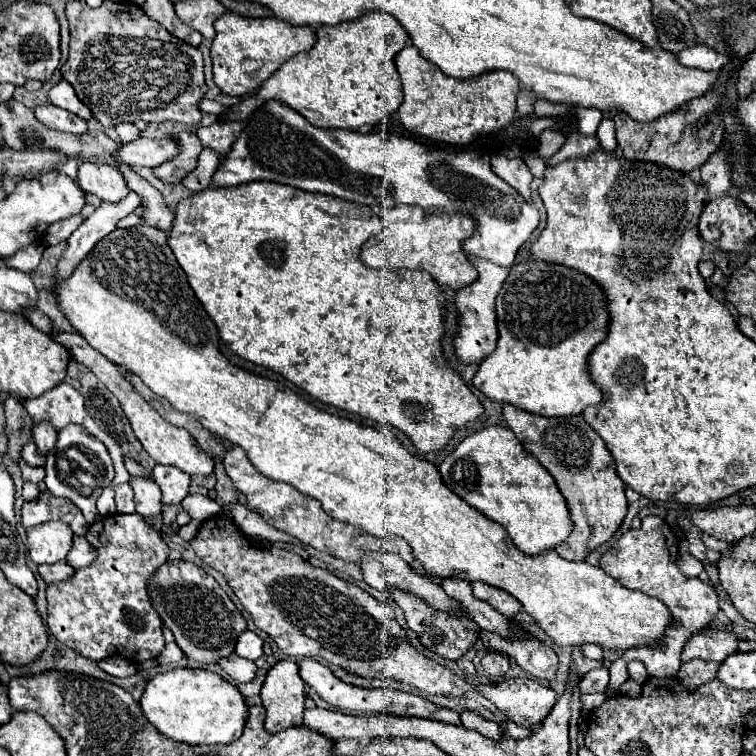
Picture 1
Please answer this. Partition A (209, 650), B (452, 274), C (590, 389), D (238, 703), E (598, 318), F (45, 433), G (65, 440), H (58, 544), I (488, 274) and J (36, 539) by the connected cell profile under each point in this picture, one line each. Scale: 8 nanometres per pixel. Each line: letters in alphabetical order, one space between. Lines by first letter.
A
B
C E
D
F
G
H J
I

